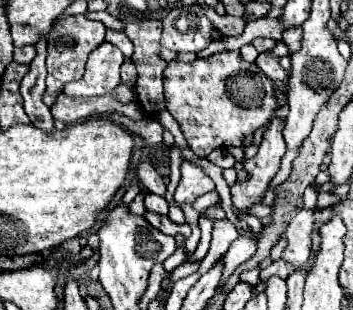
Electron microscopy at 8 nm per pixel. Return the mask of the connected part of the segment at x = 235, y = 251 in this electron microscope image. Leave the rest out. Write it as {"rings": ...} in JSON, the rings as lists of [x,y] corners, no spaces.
{"rings":[[[238,236],[236,242],[232,242],[228,252],[224,254],[224,272],[222,272],[222,280],[218,284],[218,290],[222,290],[228,282],[228,278],[234,274],[234,270],[240,264],[244,264],[246,260],[250,260],[254,254],[256,254],[256,242],[246,236]]]}

